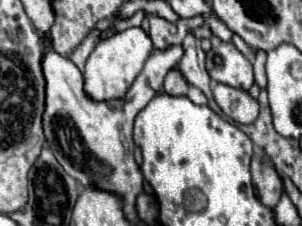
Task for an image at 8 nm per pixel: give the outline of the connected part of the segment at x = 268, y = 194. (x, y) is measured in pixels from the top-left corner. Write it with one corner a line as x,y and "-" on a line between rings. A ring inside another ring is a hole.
255,153
251,159
251,175
253,175
253,185
257,189
259,201
265,207
273,209
285,191
281,175
269,165
269,161
261,153

